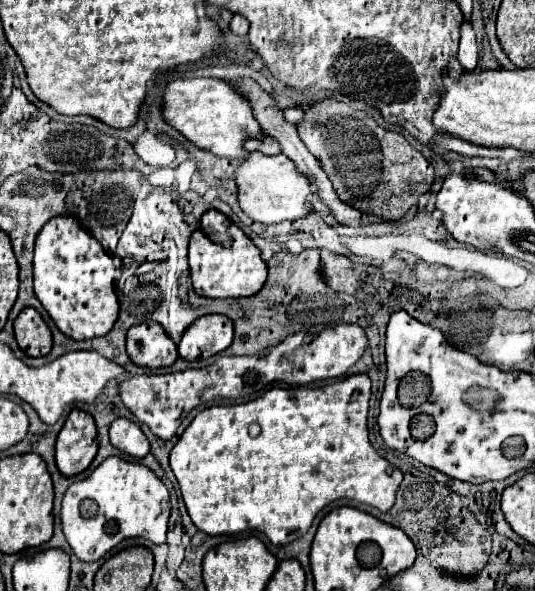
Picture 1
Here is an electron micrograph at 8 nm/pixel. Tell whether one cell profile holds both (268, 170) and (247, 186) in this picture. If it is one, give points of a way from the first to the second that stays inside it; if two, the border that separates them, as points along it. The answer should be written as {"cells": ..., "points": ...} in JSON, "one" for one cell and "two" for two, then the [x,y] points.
{"cells":"one","points":[[260,184]]}

